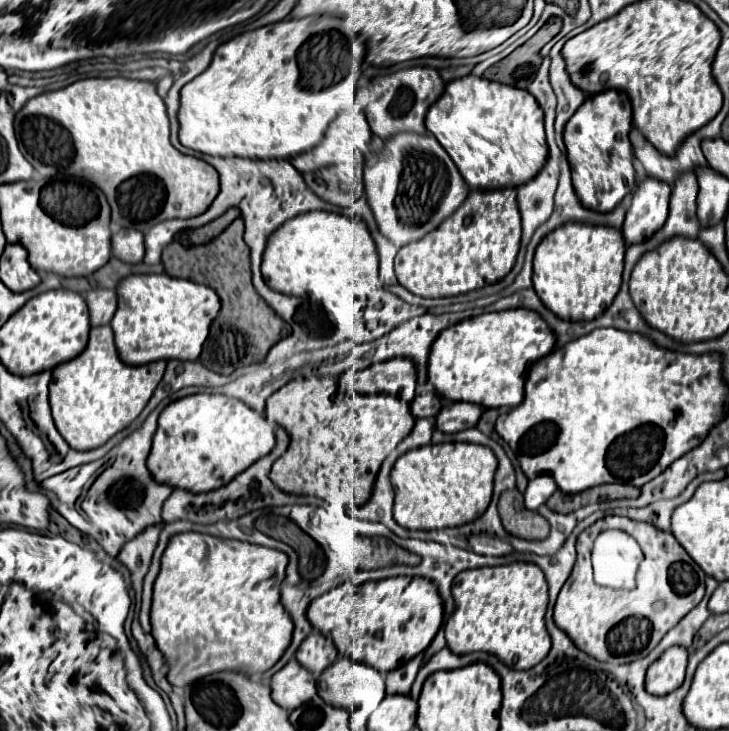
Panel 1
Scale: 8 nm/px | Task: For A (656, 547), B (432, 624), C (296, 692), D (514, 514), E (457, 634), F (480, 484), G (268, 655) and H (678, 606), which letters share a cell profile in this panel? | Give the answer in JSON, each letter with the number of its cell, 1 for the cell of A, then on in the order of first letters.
{"A":1,"B":2,"C":3,"D":4,"E":5,"F":6,"G":7,"H":1}

